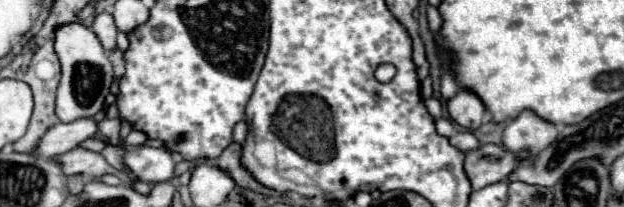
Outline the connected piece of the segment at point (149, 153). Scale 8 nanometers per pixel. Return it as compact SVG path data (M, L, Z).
M129 146L125 154L125 164L137 178L149 184L169 182L175 176L175 162L165 148Z

